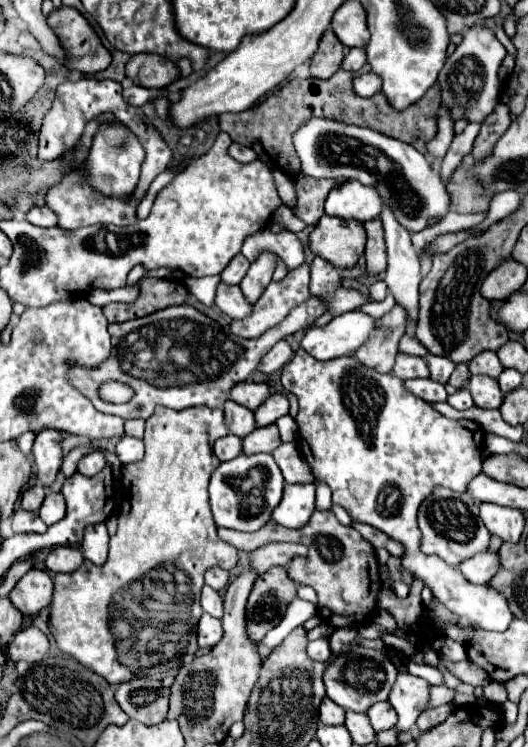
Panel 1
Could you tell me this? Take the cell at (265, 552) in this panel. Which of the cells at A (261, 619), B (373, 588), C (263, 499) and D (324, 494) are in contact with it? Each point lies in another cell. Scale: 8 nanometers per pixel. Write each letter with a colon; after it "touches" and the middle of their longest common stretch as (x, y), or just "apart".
A: touches (274, 566)
B: touches (279, 541)
C: apart
D: apart

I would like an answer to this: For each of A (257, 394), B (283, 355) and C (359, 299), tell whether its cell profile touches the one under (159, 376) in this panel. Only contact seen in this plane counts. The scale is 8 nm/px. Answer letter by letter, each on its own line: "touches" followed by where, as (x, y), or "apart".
A: touches (233, 386)
B: touches (268, 351)
C: touches (321, 299)

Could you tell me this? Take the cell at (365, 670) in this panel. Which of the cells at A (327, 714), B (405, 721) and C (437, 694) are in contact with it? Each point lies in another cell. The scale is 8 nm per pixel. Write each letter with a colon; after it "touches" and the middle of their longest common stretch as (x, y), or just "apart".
A: touches (335, 702)
B: touches (392, 685)
C: apart

